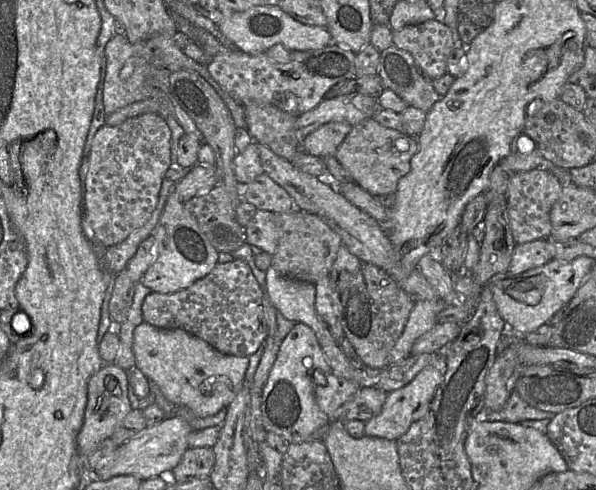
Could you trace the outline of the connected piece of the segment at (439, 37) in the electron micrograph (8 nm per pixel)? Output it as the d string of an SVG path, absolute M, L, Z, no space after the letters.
M437 19L407 25L392 33L393 43L411 54L416 65L431 79L447 72L447 59L455 47L452 30Z

